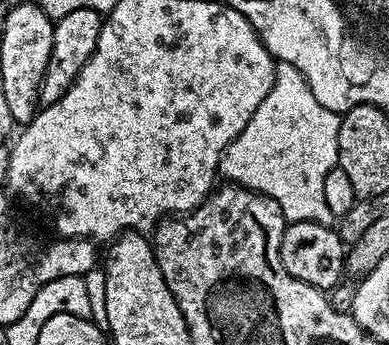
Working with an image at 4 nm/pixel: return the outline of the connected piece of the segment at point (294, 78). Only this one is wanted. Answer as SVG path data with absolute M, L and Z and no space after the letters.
M277 63L277 76L273 82L271 93L263 97L263 105L255 109L251 121L225 147L225 155L221 158L220 174L225 175L230 184L245 187L248 191L258 191L279 205L281 215L289 223L295 221L315 221L324 227L333 227L335 216L327 205L327 197L323 197L323 181L327 181L327 173L337 166L339 153L339 125L341 115L331 109L323 109L319 101L315 101L315 93L307 85L303 73L295 69L295 65Z

